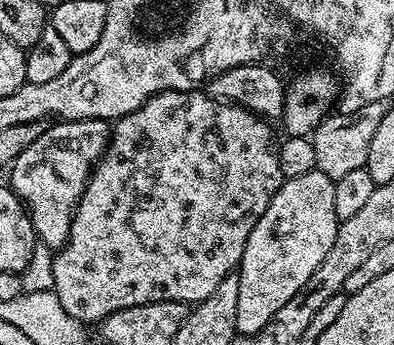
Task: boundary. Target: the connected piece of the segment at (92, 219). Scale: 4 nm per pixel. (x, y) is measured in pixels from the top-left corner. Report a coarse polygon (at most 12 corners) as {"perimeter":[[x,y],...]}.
{"perimeter":[[200,89],[112,123],[52,255],[77,322],[203,301],[282,184]]}

